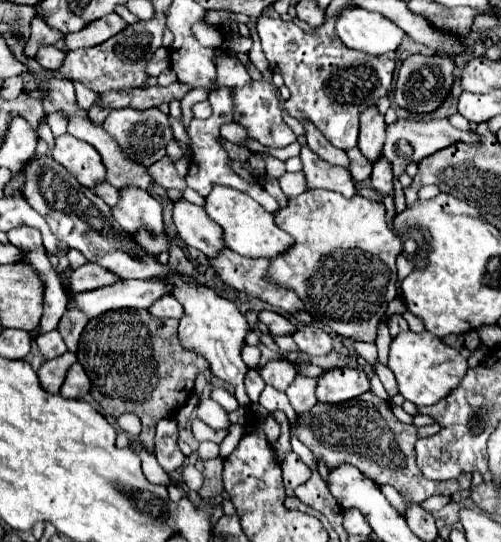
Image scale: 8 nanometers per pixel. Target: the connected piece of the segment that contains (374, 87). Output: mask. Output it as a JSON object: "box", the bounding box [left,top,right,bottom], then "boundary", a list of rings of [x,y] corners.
{"box":[257,19,395,151],"boundary":[[[259,19],[257,33],[267,61],[273,71],[283,75],[285,85],[291,91],[291,97],[285,103],[287,111],[295,119],[301,119],[303,113],[335,147],[343,151],[355,147],[361,113],[367,107],[377,105],[377,101],[391,91],[395,53],[371,55],[345,47],[333,31],[333,19],[327,19],[313,33],[305,33],[293,21]]]}

